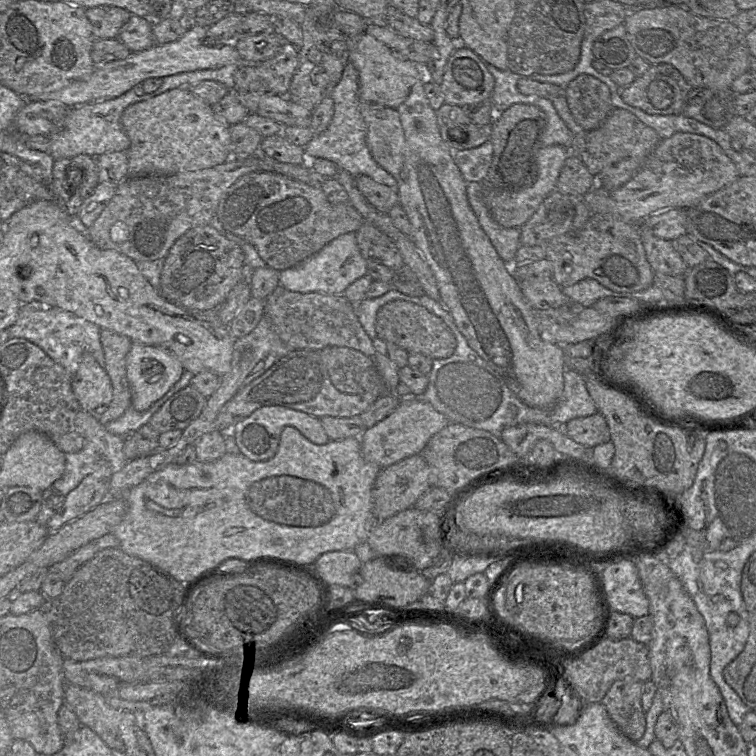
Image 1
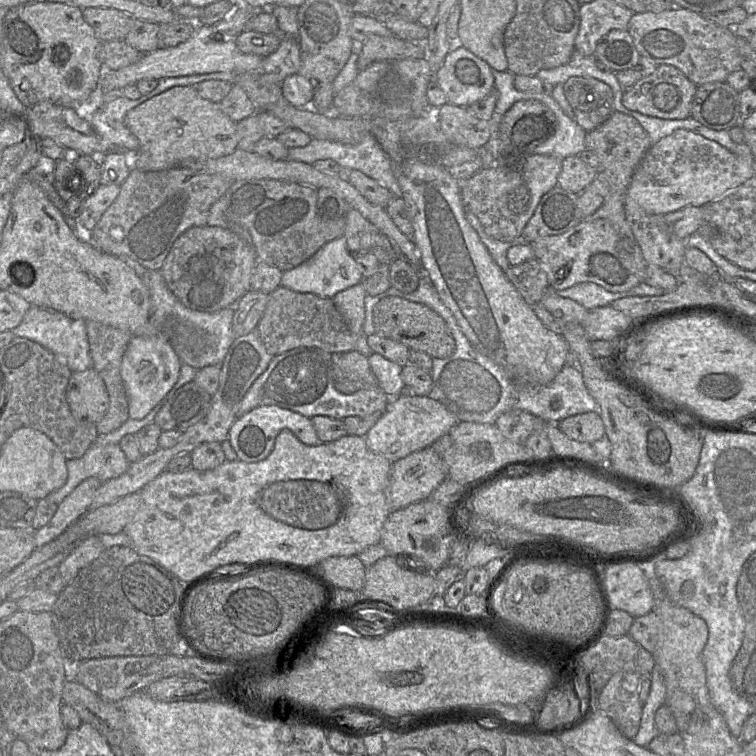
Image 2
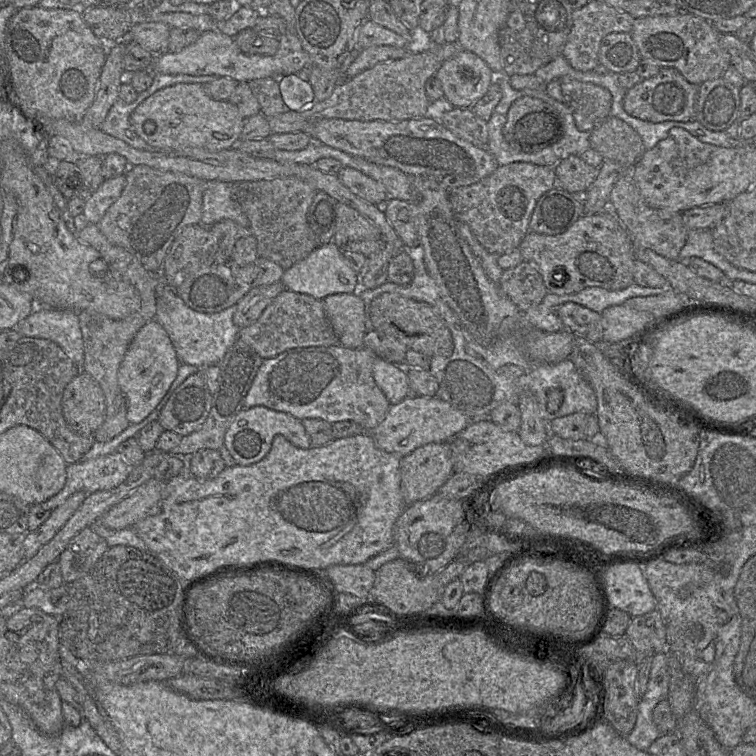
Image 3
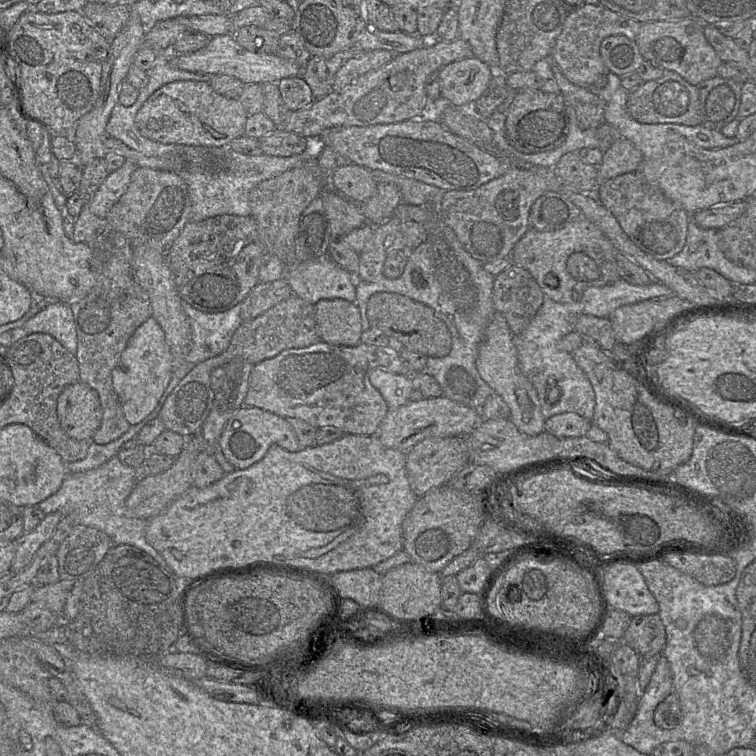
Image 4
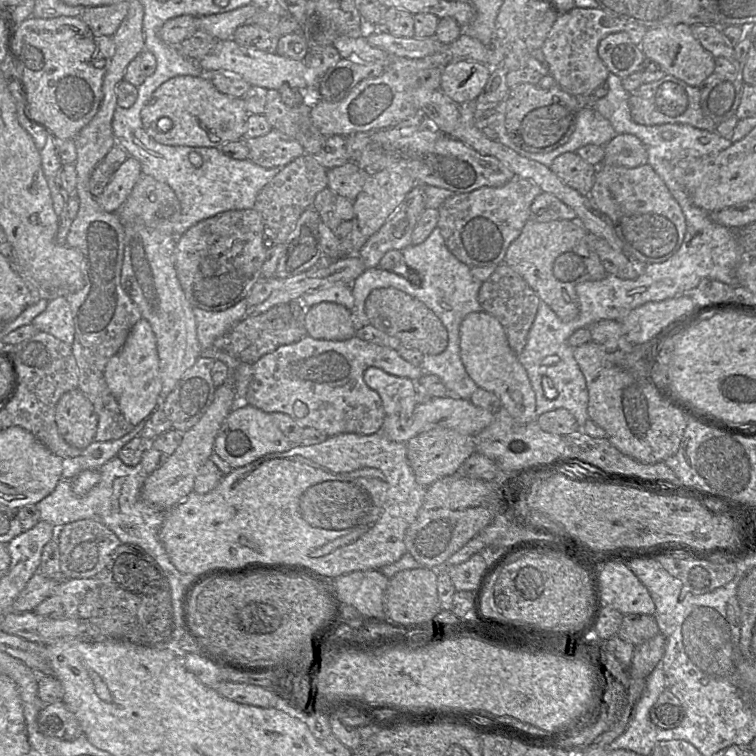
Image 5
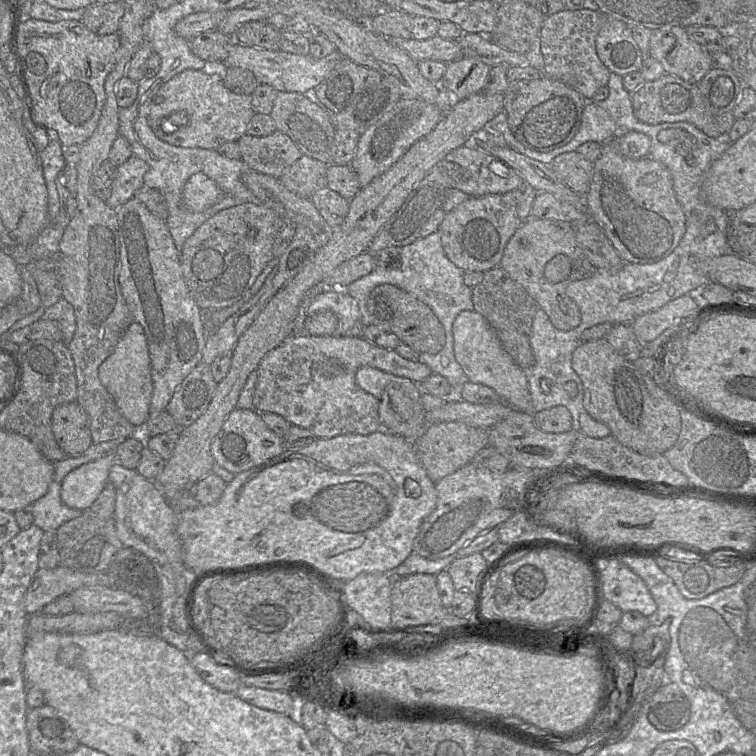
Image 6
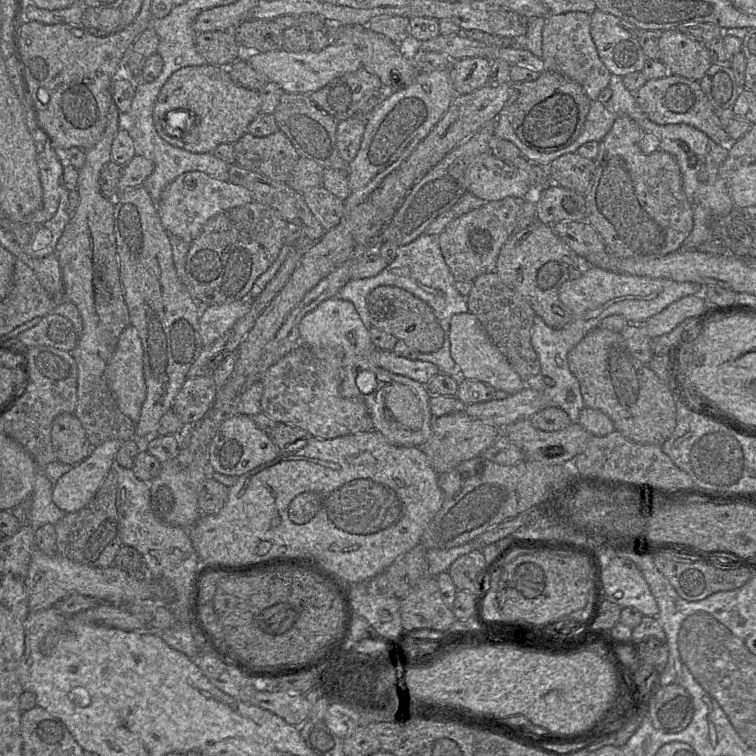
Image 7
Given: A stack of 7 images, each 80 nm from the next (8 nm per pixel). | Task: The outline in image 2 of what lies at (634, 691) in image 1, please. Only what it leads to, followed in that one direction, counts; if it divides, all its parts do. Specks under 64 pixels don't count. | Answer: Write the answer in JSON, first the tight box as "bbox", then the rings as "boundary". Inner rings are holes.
{"bbox":[598,672,643,740],"boundary":[[[630,672],[614,674],[602,690],[598,704],[626,738],[633,740],[637,735],[642,717],[643,704],[639,700],[640,675]]]}

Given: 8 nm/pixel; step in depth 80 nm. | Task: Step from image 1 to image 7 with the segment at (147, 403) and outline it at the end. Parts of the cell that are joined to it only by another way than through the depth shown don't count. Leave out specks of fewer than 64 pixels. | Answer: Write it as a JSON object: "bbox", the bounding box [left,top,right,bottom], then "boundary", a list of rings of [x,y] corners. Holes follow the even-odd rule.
{"bbox":[104,324,147,424],"boundary":[[[130,324],[121,333],[116,350],[104,371],[104,377],[119,409],[136,424],[140,419],[147,387],[143,374],[143,344],[133,325]]]}

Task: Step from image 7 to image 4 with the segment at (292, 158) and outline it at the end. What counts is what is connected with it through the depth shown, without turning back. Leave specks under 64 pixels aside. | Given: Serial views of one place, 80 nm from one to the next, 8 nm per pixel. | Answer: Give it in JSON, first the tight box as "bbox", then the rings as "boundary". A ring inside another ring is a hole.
{"bbox":[258,128,307,157],"boundary":[[[276,128],[258,140],[262,154],[289,157],[303,153],[307,147],[307,139],[302,135]]]}

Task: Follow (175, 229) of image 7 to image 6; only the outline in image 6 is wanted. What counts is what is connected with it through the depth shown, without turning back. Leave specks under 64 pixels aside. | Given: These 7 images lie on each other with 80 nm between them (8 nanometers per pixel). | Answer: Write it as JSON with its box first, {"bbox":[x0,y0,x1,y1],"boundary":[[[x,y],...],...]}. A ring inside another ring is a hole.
{"bbox":[182,172,223,212],"boundary":[[[198,172],[189,177],[183,193],[182,204],[190,212],[202,212],[217,203],[223,196],[217,183]]]}

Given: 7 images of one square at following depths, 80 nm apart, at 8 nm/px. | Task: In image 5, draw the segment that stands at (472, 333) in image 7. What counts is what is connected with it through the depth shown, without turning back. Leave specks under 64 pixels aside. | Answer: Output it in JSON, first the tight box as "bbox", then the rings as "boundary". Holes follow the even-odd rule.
{"bbox":[459,311,535,423],"boundary":[[[483,311],[472,312],[461,322],[459,336],[461,360],[466,372],[477,386],[498,396],[502,407],[518,423],[535,422],[535,393],[518,356],[511,350],[499,321]]]}

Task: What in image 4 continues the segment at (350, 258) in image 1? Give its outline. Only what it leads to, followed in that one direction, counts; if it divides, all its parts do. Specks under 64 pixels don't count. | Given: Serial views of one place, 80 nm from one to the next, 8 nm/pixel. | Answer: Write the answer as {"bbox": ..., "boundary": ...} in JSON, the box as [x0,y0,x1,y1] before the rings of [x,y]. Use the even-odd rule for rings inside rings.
{"bbox":[284,255,356,305],"boundary":[[[327,255],[289,269],[284,277],[295,295],[313,305],[325,299],[356,299],[353,275]]]}

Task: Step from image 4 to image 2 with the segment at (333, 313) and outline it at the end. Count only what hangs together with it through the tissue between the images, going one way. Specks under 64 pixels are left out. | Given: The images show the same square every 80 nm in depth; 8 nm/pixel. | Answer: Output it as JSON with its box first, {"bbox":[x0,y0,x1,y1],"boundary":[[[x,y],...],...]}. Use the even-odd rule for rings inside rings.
{"bbox":[332,282,367,335],"boundary":[[[360,282],[354,286],[338,292],[332,298],[337,310],[343,316],[350,331],[356,335],[364,334],[364,298],[366,295],[367,292],[364,282]]]}

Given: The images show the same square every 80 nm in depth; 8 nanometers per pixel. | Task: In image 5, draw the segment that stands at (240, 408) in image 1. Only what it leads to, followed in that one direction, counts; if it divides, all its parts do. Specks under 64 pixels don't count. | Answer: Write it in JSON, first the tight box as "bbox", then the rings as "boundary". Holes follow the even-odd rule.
{"bbox":[246,335,425,437],"boundary":[[[307,335],[296,343],[280,346],[253,364],[246,403],[267,413],[287,414],[301,427],[317,429],[329,437],[343,433],[371,435],[381,431],[386,414],[379,394],[364,382],[363,374],[369,367],[415,382],[425,373],[421,366],[400,357],[395,349],[364,341],[356,335],[342,341],[314,339]]]}

